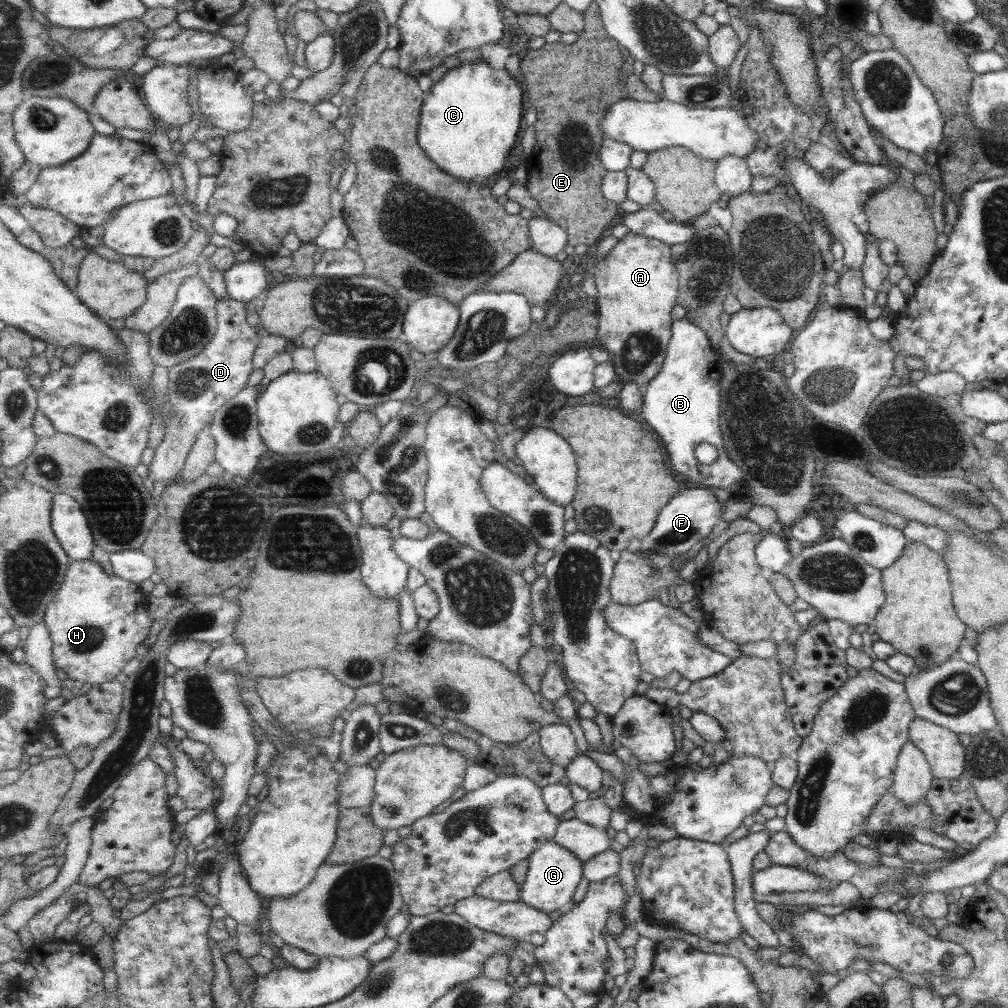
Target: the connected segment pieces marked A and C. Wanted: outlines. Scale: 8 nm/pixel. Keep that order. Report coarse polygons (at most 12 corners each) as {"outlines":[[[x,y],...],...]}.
{"outlines":[[[629,232],[594,265],[620,382],[664,367],[680,272],[672,245]],[[447,70],[419,144],[464,181],[493,181],[523,130],[521,79]]]}

